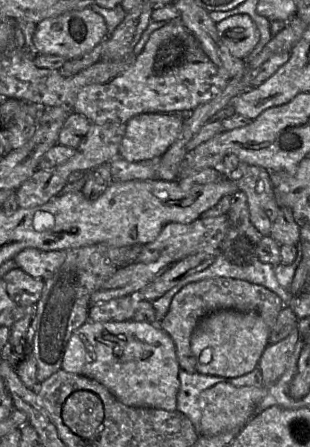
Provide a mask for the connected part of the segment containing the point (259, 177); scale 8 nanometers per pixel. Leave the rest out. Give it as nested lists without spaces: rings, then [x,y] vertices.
[[[227,154],[215,169],[245,193],[251,223],[262,236],[270,235],[279,206],[270,190],[268,170],[241,162],[234,154]]]

